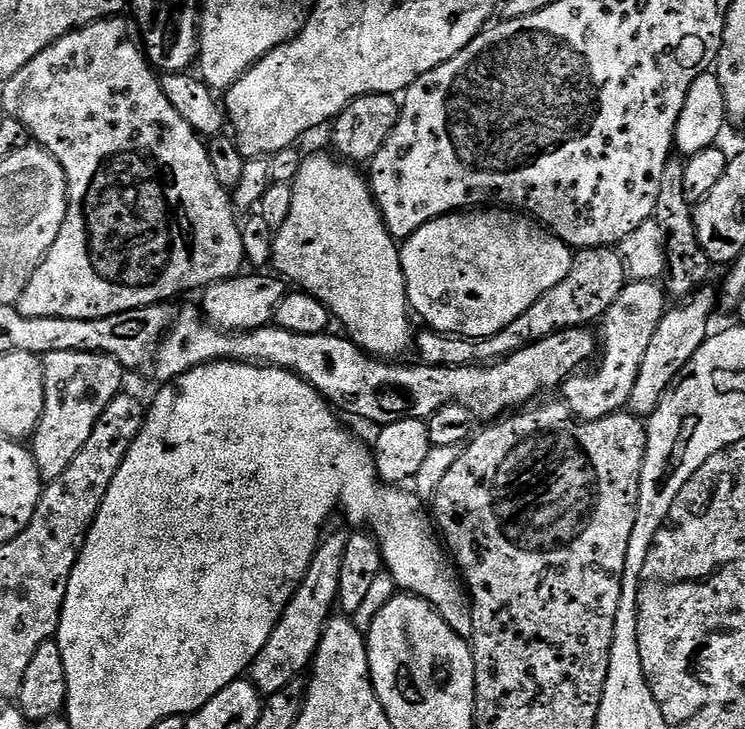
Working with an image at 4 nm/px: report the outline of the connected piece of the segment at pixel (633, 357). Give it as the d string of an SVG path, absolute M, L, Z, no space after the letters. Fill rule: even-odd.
M637 280L625 283L622 294L608 307L602 317L602 356L604 361L597 372L589 376L573 374L562 385L563 403L567 404L578 420L601 420L621 411L627 405L630 394L634 394L634 382L638 382L638 370L642 370L642 358L650 347L650 338L658 330L658 322L664 317L666 292L659 283Z

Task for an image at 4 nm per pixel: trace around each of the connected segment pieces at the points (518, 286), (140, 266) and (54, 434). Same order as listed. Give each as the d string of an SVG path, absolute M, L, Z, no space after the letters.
M492 206L487 210L449 212L447 216L426 222L426 226L403 241L400 265L408 287L410 308L417 317L437 316L440 319L439 331L449 336L484 340L506 330L506 326L510 326L514 318L522 318L522 314L526 314L542 294L554 290L554 286L570 274L573 255L573 249L553 232L541 227L535 219L516 210Z
M105 18L96 20L93 24L86 24L68 32L58 42L54 42L34 62L26 62L14 78L10 78L2 85L4 92L4 108L11 119L22 122L27 128L28 135L39 147L51 153L60 165L68 179L68 213L62 222L62 230L44 255L44 260L38 270L30 278L26 290L22 290L22 298L17 300L14 307L27 317L65 316L79 320L91 320L93 316L113 316L126 310L145 308L151 304L171 301L171 296L179 294L183 288L203 289L205 286L215 284L218 280L230 280L241 275L245 267L244 247L242 246L241 225L236 224L237 209L232 203L229 189L223 188L214 174L214 166L210 166L208 145L201 134L186 122L178 110L170 104L161 84L161 77L157 69L148 63L148 57L137 37L134 28L127 19Z
M51 352L49 356L43 357L43 362L46 402L40 424L30 437L30 451L36 460L41 477L49 481L57 480L66 471L66 466L70 466L70 462L78 458L78 450L86 446L90 430L94 430L94 422L102 418L102 410L110 406L113 398L121 395L120 383L126 376L126 369L114 357L103 356L98 352Z

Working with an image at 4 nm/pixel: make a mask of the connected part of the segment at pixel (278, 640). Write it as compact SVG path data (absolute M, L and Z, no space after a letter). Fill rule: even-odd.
M347 531L330 532L321 539L320 545L316 548L314 558L310 562L310 570L306 570L306 578L302 578L278 626L274 626L270 642L266 642L258 658L254 658L250 679L262 694L283 692L289 684L300 678L296 676L302 675L303 672L305 675L309 671L312 661L316 658L324 628L338 604L338 581L342 578L342 558L346 555L349 537Z

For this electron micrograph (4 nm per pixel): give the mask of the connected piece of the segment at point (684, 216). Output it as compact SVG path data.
M679 155L669 156L666 170L662 170L662 187L658 190L656 203L656 220L662 228L665 239L666 288L676 298L687 298L698 288L709 283L708 275L714 269L714 261L702 250L702 242L696 237L694 226L694 204L686 198L686 178L684 177L685 161Z

